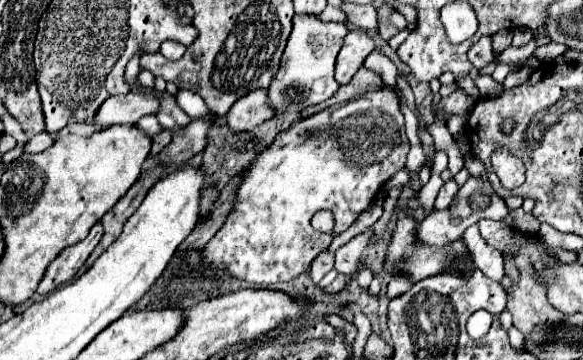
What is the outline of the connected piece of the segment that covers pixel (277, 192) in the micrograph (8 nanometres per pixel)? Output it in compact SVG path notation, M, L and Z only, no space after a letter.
M390 87L364 93L358 99L332 105L306 119L294 121L288 129L280 131L266 149L256 153L236 189L234 209L228 213L218 233L200 251L200 261L208 261L208 265L216 265L216 269L224 269L232 279L254 283L258 287L296 279L308 269L314 257L328 249L332 241L332 235L312 229L312 215L318 209L330 209L336 219L334 235L346 231L376 199L384 183L404 169L408 149L410 143L404 131L398 95Z

